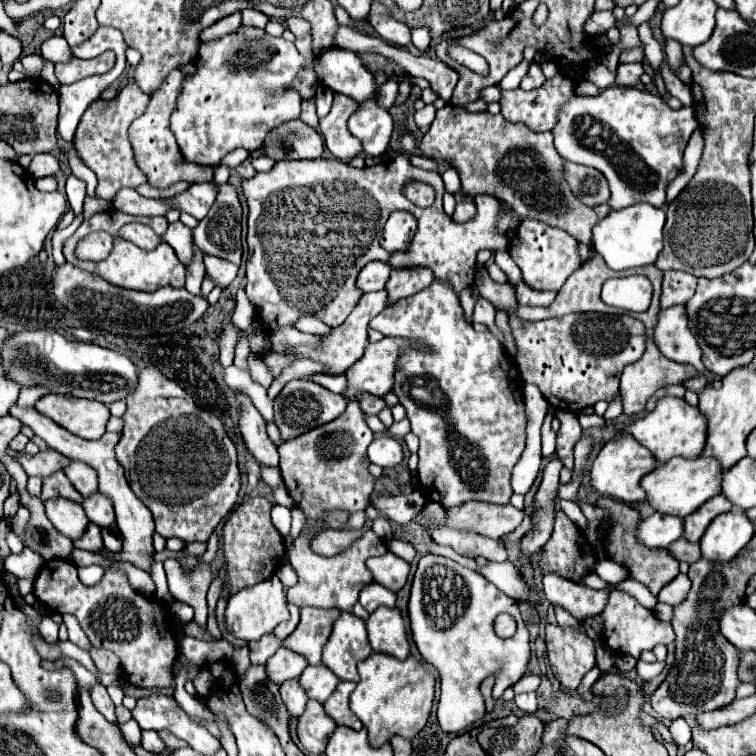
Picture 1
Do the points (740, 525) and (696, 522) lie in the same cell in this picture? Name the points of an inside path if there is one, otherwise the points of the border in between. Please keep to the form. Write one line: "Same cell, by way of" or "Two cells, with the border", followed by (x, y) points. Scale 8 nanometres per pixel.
Two cells, with the border (699, 542), (703, 535), (706, 534), (707, 527), (710, 527), (711, 521), (717, 515), (722, 515), (735, 509)

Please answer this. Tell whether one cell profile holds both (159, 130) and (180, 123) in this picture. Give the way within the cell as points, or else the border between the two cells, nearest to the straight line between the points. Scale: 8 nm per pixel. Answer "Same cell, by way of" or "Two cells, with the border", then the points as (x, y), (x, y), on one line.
Two cells, with the border (183, 84), (177, 99), (177, 107), (175, 107), (175, 112), (171, 115), (170, 126), (177, 138), (177, 143), (183, 157), (191, 162)

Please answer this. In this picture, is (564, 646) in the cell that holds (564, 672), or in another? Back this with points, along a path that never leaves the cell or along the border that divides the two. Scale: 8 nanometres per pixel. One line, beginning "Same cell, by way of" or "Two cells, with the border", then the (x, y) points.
Same cell, by way of (570, 660)

